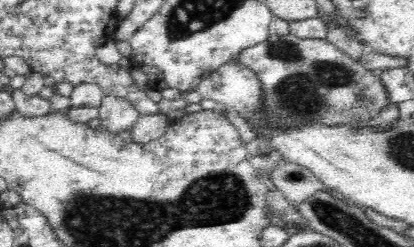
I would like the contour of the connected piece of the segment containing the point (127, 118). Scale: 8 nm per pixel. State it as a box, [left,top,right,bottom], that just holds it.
[99,95,141,132]

